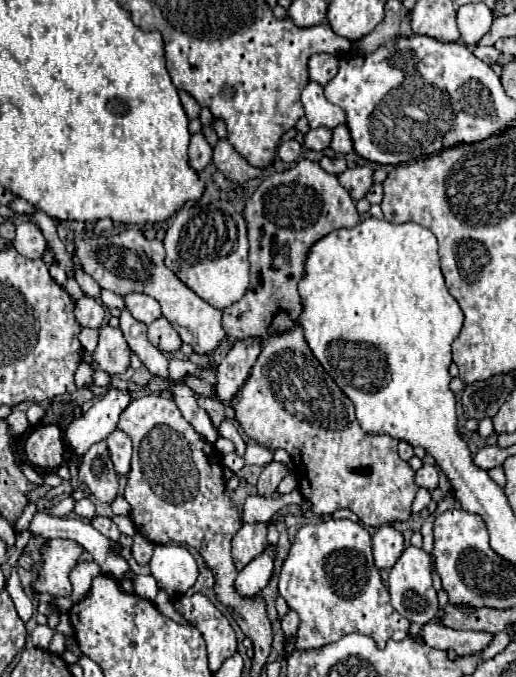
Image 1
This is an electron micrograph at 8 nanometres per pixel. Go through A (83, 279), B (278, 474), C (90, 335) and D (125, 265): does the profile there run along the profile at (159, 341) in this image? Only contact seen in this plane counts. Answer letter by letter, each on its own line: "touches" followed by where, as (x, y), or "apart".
A: apart
B: apart
C: apart
D: touches (173, 328)

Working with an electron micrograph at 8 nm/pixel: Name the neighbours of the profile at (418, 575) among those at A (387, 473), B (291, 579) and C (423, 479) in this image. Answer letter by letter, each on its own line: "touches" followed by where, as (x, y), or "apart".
A: apart
B: touches (394, 608)
C: apart

